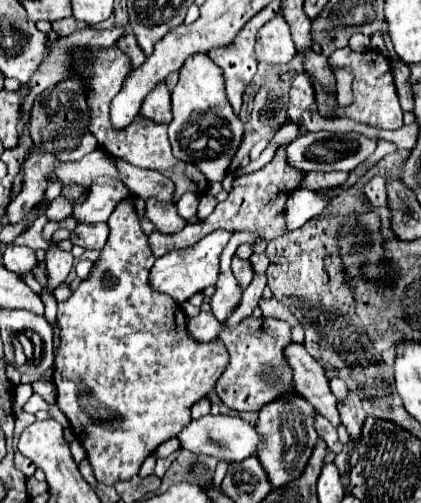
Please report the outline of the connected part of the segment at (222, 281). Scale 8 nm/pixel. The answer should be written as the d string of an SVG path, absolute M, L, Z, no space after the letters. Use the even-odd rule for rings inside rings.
M238 233L232 235L226 249L220 255L220 275L218 275L218 283L216 283L216 293L212 297L212 313L214 317L222 323L230 311L238 305L240 297L242 297L242 289L238 289L238 283L230 271L230 259L236 251L238 245L242 243L254 243L258 237L258 233Z

